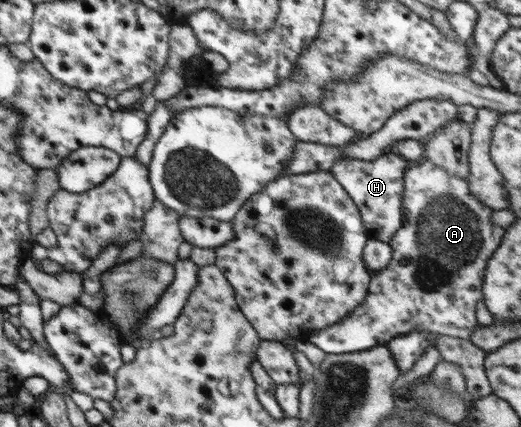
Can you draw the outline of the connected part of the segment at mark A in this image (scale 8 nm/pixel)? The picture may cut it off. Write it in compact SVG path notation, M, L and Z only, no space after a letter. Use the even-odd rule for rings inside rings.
M423 159L420 163L410 164L406 169L405 174L403 174L403 199L402 199L402 224L395 235L391 237L389 241L392 247L392 258L389 265L385 269L375 272L371 277L371 283L368 287L367 296L365 300L357 305L357 308L353 312L349 312L345 318L340 322L337 322L331 326L327 326L322 330L317 330L317 332L311 332L309 340L313 342L319 349L325 351L325 353L351 353L361 350L367 350L377 347L377 345L387 344L395 336L401 336L407 334L413 330L425 330L431 332L432 334L445 335L447 337L455 337L457 339L467 339L469 340L469 335L477 329L477 318L475 315L477 313L477 303L484 300L483 296L483 278L485 277L485 268L489 258L493 255L493 252L499 247L502 241L503 234L505 234L505 229L499 227L499 225L493 225L491 221L491 214L493 214L493 209L483 205L471 191L469 191L469 181L463 179L463 177L457 177L457 175L448 174L443 169L439 167L435 168L428 160Z

